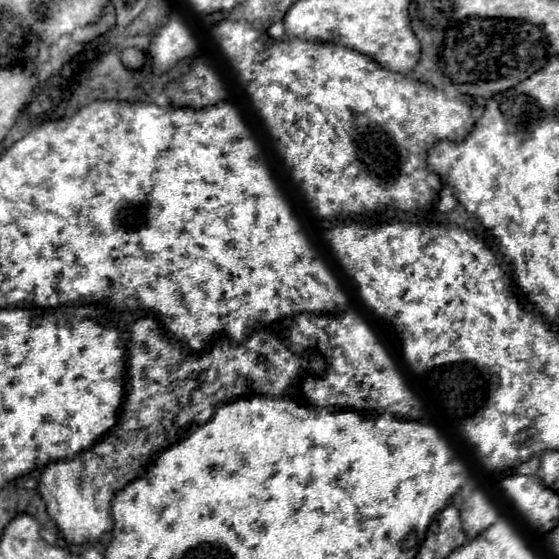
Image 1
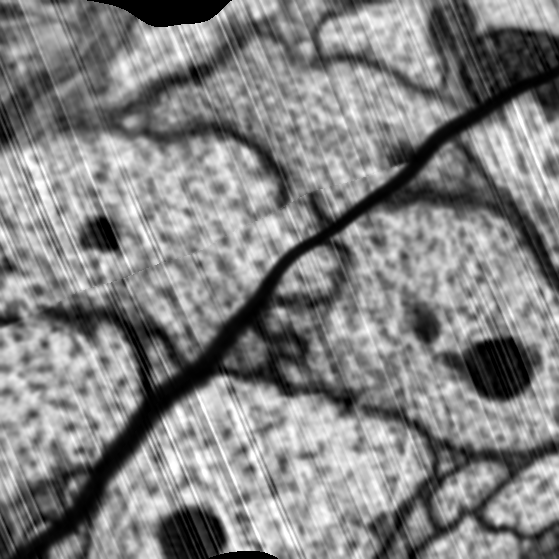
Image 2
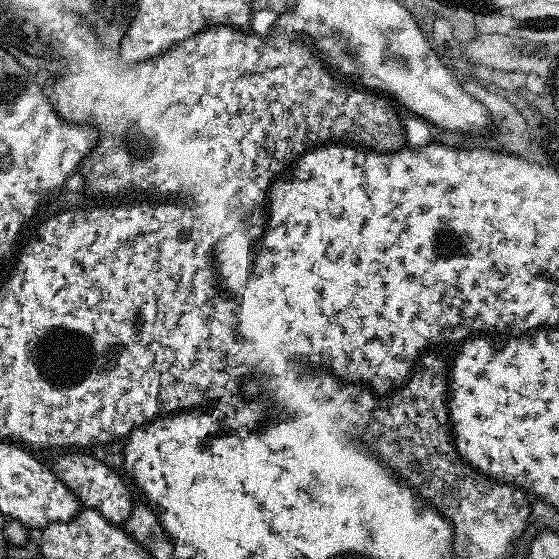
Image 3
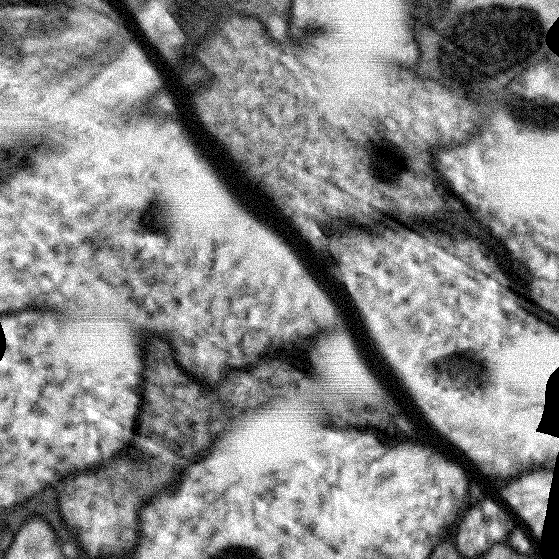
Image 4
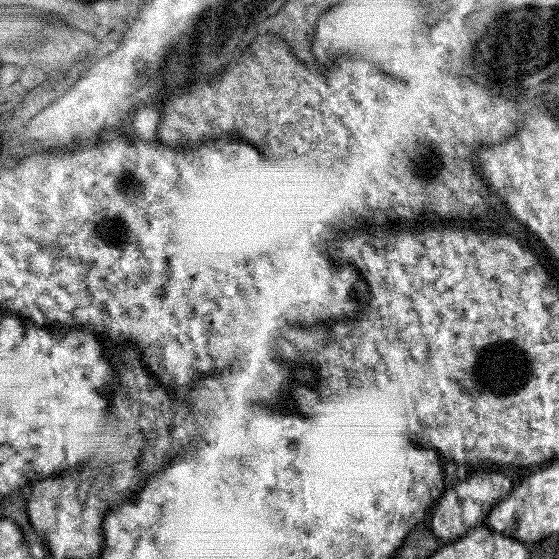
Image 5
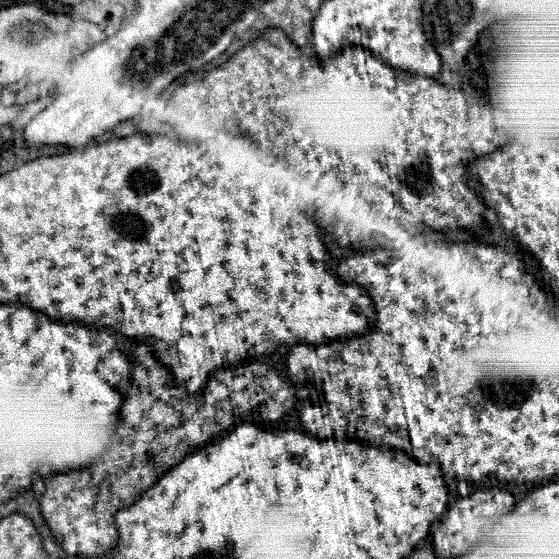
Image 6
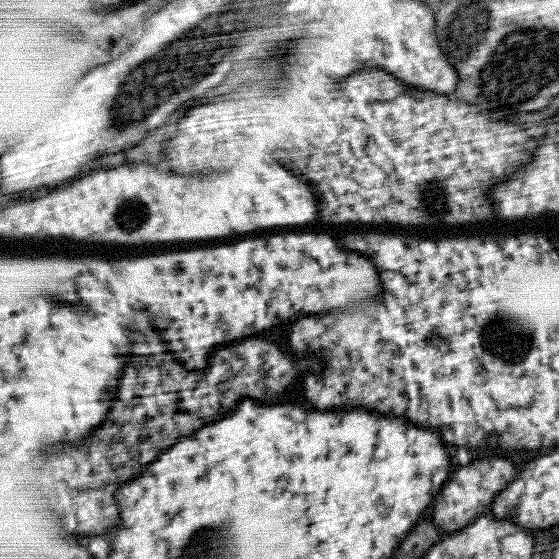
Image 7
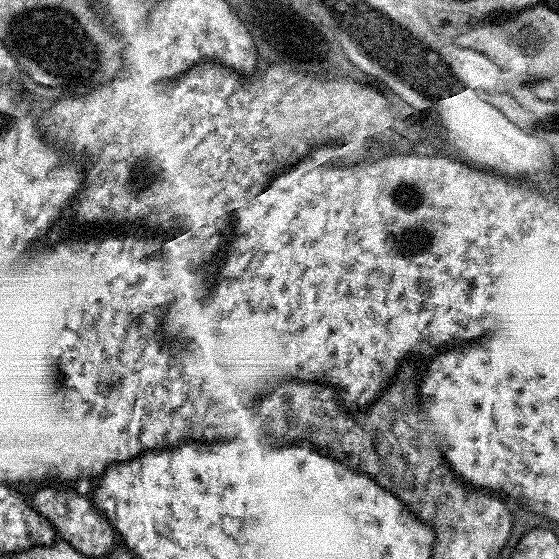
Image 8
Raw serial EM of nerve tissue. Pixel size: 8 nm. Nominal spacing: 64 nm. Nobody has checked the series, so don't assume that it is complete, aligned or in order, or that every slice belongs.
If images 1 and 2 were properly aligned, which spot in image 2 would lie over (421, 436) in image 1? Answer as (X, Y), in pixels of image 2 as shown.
(390, 424)

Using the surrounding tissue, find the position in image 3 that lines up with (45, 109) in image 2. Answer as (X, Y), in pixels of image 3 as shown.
(506, 120)

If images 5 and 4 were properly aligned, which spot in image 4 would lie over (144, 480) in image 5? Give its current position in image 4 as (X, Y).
(184, 473)

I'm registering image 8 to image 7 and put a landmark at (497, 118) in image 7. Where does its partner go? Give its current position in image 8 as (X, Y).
(80, 92)

